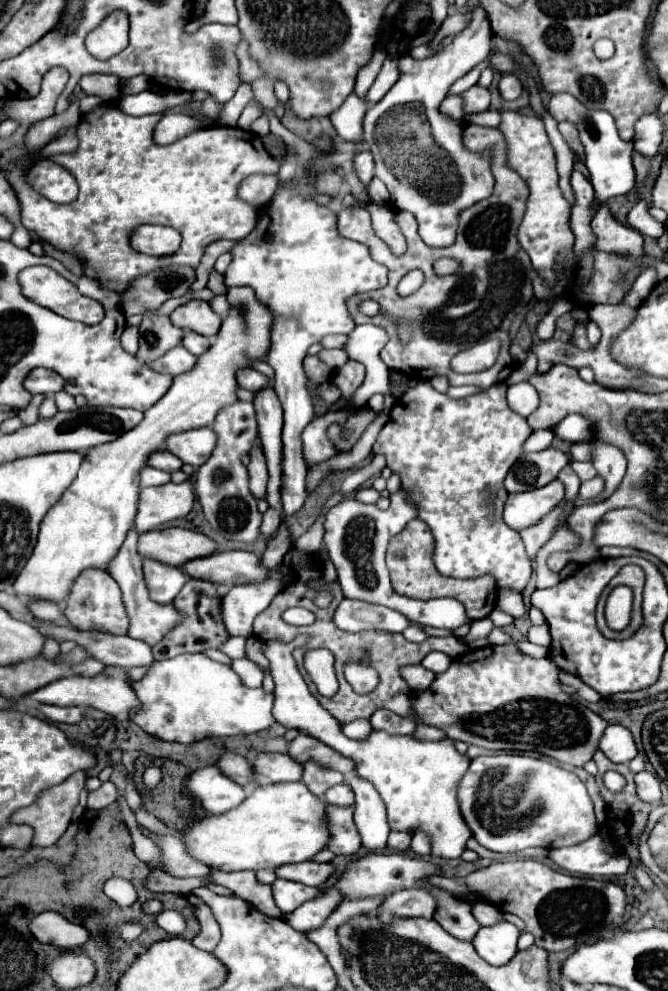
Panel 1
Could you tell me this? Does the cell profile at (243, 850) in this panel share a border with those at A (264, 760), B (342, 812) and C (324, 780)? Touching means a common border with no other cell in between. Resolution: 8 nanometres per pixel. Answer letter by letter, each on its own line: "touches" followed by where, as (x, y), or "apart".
A: touches (284, 782)
B: touches (328, 826)
C: touches (309, 790)

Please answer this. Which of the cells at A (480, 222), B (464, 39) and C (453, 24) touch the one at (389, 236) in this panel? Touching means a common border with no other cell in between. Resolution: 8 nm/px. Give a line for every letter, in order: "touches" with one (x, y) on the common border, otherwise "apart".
A: touches (383, 240)
B: touches (392, 207)
C: apart

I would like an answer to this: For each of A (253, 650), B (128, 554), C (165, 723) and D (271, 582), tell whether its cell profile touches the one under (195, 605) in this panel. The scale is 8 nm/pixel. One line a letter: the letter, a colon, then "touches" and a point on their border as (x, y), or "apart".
A: apart
B: touches (175, 626)
C: touches (179, 655)
D: touches (222, 619)

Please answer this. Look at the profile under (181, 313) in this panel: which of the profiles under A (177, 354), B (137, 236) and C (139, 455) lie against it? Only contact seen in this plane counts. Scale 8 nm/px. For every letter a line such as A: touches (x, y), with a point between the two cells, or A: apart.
A: apart
B: apart
C: touches (219, 328)

